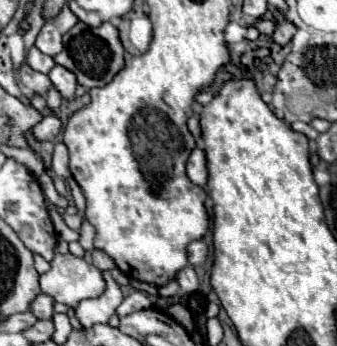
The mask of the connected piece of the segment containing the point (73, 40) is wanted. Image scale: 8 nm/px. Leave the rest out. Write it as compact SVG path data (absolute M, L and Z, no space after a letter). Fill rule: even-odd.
M76 23L66 35L64 35L64 51L54 57L56 63L70 67L70 71L76 73L76 79L86 89L102 87L114 79L114 75L124 67L124 49L118 39L118 29L112 23L102 23L100 27L92 29L84 23Z

